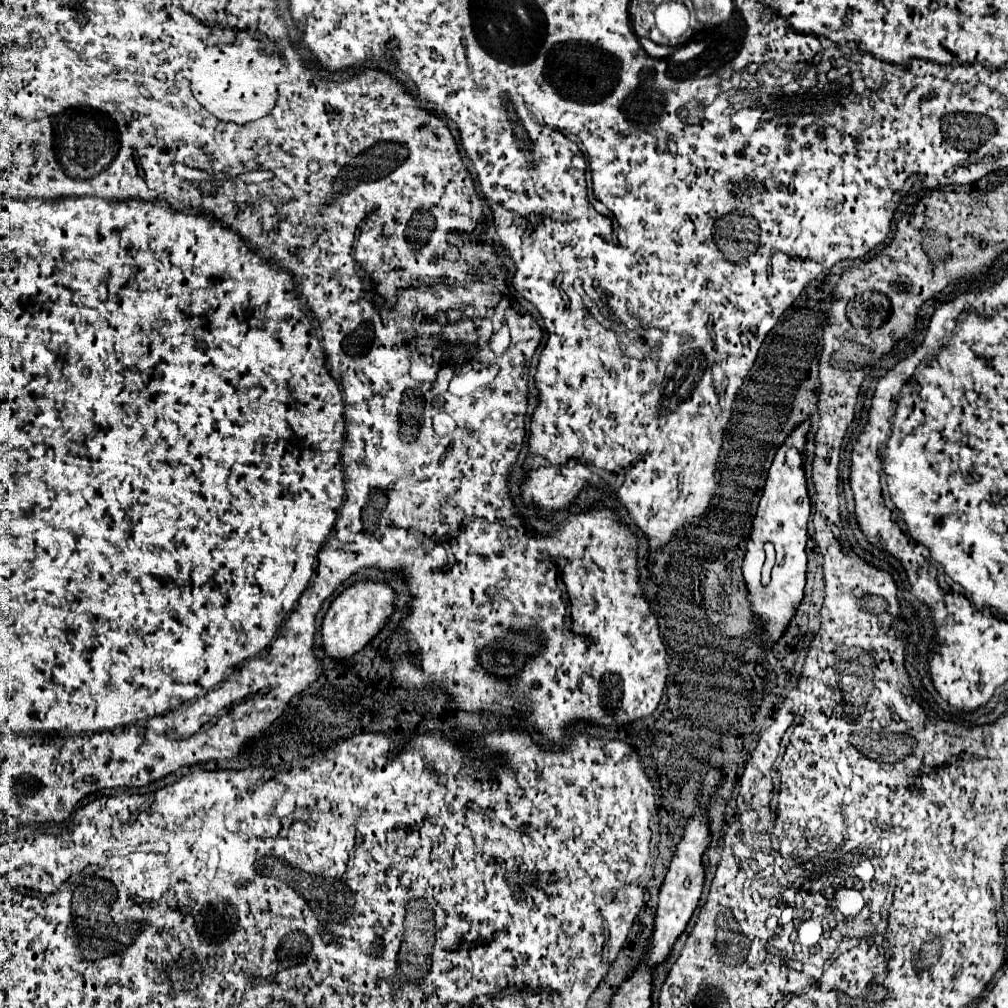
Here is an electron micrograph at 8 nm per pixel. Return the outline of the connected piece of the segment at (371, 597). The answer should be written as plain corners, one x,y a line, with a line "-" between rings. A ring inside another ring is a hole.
356,581
354,585
346,587
330,605
330,611
324,617
322,623
322,641
324,651
330,657
350,657
358,653
362,647
366,647
380,629
388,623
388,619
394,613
394,601
396,593
394,589
384,581

